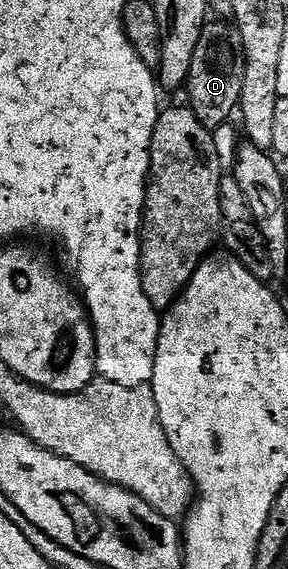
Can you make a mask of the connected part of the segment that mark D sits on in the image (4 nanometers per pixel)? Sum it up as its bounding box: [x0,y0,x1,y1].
[188,22,244,130]

